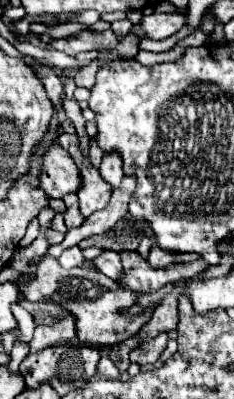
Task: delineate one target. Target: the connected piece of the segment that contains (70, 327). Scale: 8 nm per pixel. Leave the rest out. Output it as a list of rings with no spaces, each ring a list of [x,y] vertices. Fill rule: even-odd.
[[[68,313],[68,315],[64,317],[64,321],[62,321],[62,323],[56,323],[54,327],[36,327],[36,333],[34,333],[33,338],[29,342],[29,352],[35,353],[48,346],[66,343],[66,341],[70,341],[74,335],[76,335],[76,319],[74,319],[74,315]],[[38,329],[48,331],[48,333],[44,333],[44,335],[40,337],[40,341],[38,341]]]

